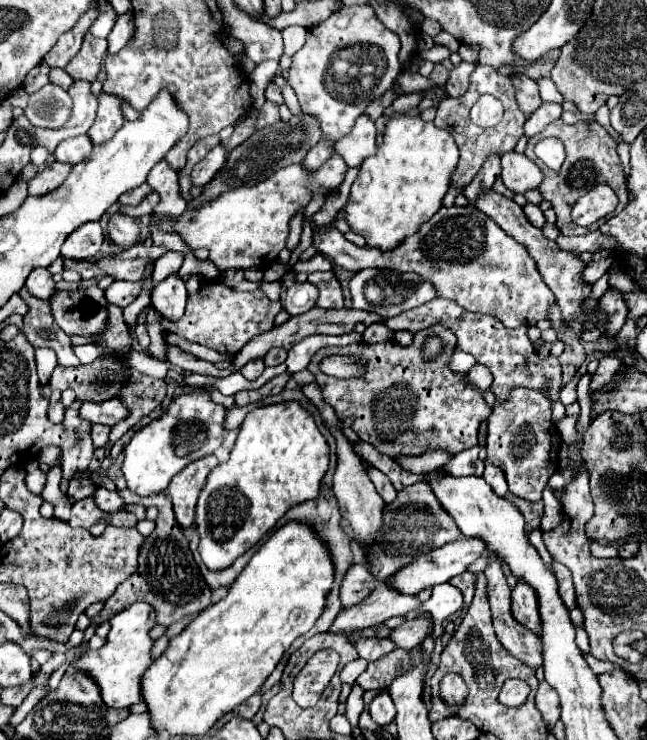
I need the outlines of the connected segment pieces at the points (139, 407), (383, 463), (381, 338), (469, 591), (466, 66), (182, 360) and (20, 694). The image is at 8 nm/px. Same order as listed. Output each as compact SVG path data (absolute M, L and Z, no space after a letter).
M135 373L133 381L129 381L121 391L121 401L129 407L131 413L125 421L111 427L109 445L119 441L129 431L129 427L133 427L143 415L149 415L155 407L159 407L165 399L165 389L167 385L163 379L153 379L153 377Z
M355 445L355 451L357 451L359 455L363 455L367 461L371 461L379 471L383 471L383 473L391 479L391 483L393 483L393 487L395 487L397 491L401 491L403 487L409 487L409 485L413 485L415 481L419 481L417 475L411 475L409 471L401 469L391 457L381 455L381 453L379 453L375 447L371 447L371 445Z
M383 323L369 325L363 333L365 345L377 345L377 343L387 343L387 341L393 341L393 331L389 331Z
M465 571L465 573L461 573L459 577L453 577L449 583L453 583L459 591L463 591L465 603L469 605L471 599L473 599L473 593L475 593L475 573Z
M463 61L459 67L455 67L451 71L449 81L445 85L445 91L447 91L449 97L461 97L467 91L467 87L469 87L469 75L473 73L475 67L477 67L475 63L465 63Z
M167 345L167 349L165 349L165 361L173 363L173 365L177 365L177 367L185 369L185 371L201 373L201 375L225 377L225 375L229 375L229 373L231 373L229 369L227 369L227 371L219 371L219 369L215 369L211 363L207 363L207 361L201 361L201 359L193 357L191 353L187 353L187 351L179 349L177 345Z
M33 677L29 679L29 683L23 683L21 687L7 687L7 689L3 689L3 693L1 693L1 701L5 703L5 705L21 705L23 703L23 699L29 695L33 691Z

